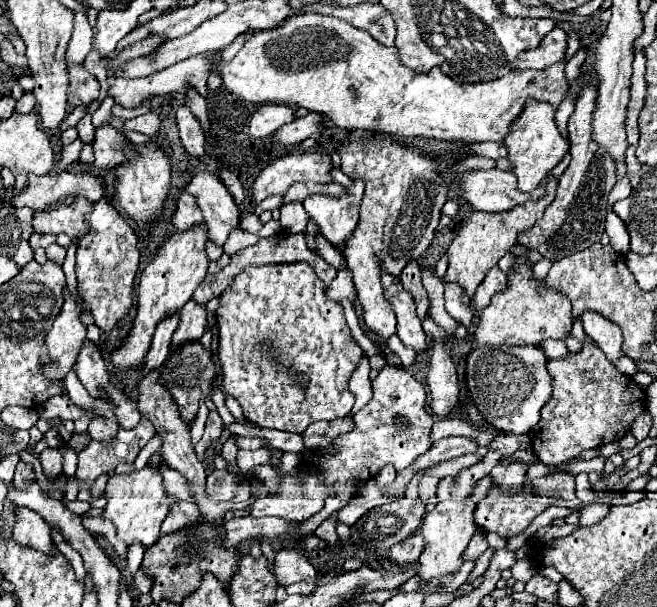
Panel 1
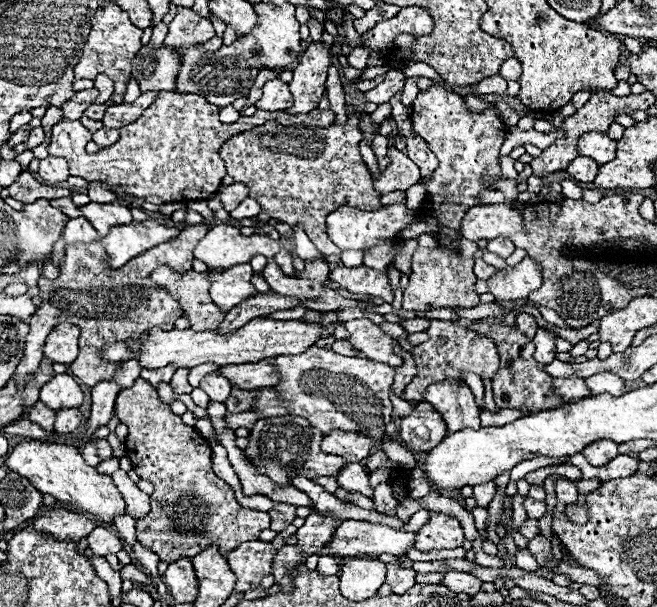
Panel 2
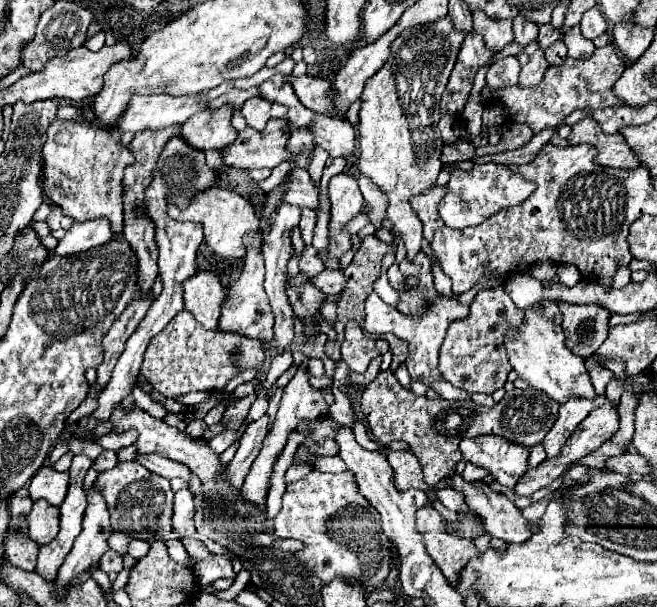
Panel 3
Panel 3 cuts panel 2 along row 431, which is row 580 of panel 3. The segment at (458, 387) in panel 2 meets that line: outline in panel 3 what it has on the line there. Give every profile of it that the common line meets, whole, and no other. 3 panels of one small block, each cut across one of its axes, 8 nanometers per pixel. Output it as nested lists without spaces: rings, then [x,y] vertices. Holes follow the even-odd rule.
[[[432,506],[420,508],[420,512],[416,512],[416,518],[420,532],[424,534],[426,552],[438,564],[450,586],[456,588],[462,568],[466,568],[470,558],[478,554],[474,542],[450,536],[446,532],[446,522]]]

